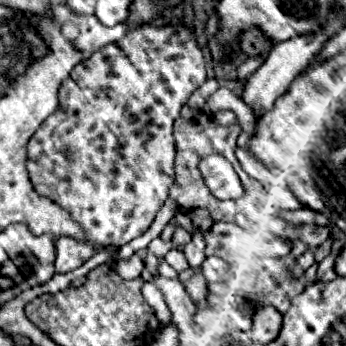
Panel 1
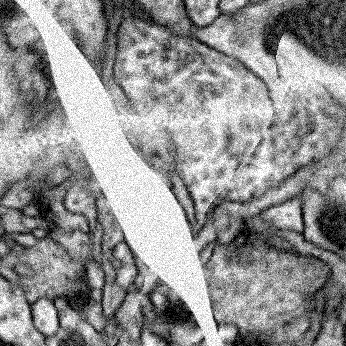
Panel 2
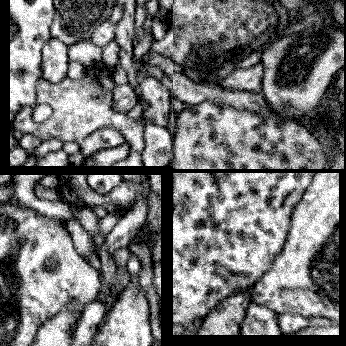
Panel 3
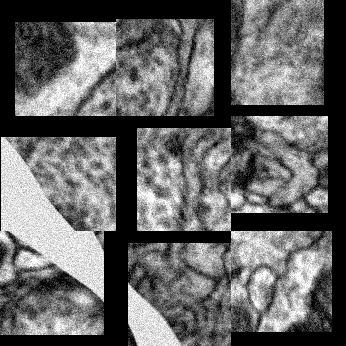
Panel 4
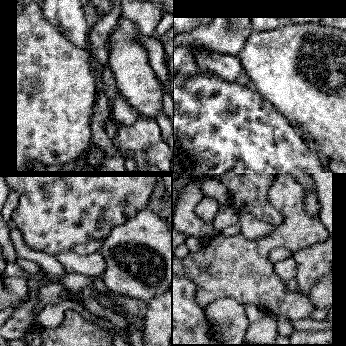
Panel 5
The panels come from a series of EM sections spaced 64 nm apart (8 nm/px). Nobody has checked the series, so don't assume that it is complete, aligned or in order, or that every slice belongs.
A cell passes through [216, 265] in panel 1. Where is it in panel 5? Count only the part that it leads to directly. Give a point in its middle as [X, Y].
[287, 270]

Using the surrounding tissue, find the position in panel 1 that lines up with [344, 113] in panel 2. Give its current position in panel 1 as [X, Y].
[19, 156]

